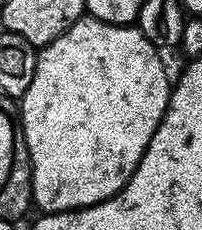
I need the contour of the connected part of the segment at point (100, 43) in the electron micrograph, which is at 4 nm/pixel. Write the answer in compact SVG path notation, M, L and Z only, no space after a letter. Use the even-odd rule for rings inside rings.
M89 16L76 19L60 37L38 50L36 76L32 76L32 84L28 84L28 92L24 92L24 96L20 99L20 112L22 108L20 137L28 140L33 205L37 208L39 206L39 211L42 214L59 214L65 210L79 210L85 206L94 206L98 202L108 200L113 194L120 192L132 176L132 172L136 172L156 128L162 123L162 117L168 108L172 89L172 78L166 75L166 66L162 63L162 58L158 54L161 54L159 47L153 46L143 36L137 25L117 26Z

